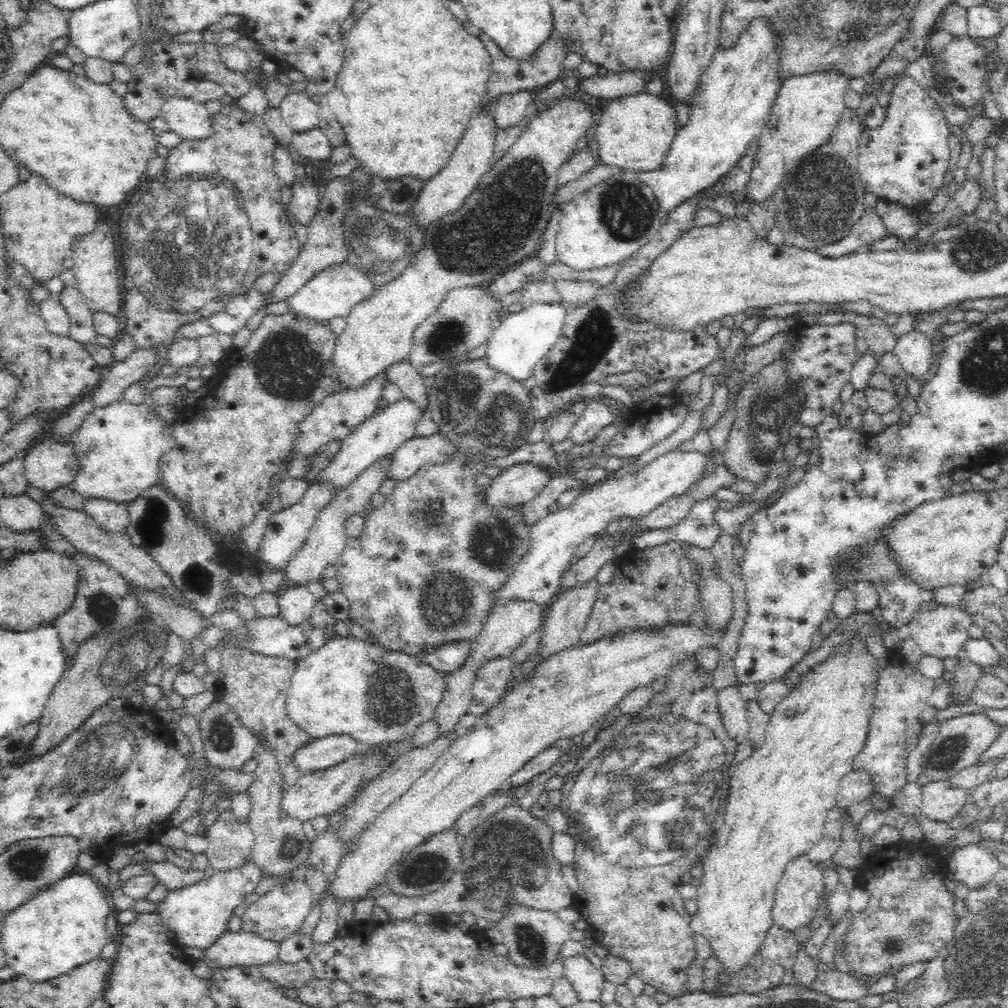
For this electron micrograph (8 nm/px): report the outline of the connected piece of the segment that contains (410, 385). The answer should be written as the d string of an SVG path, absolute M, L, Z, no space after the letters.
M408 359L387 368L382 377L384 381L400 387L403 396L416 401L416 405L420 409L427 410L429 404L427 399L428 388L424 387L424 380L422 380L419 369L415 368Z

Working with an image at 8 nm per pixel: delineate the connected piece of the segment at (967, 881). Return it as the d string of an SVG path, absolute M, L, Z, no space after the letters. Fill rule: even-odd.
M966 843L962 848L956 847L946 865L949 877L969 889L993 880L1002 866L996 857L978 843Z

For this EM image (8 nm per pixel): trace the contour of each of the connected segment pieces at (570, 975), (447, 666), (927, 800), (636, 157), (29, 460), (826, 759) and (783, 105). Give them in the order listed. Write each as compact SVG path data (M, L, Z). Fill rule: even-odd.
M584 954L565 958L564 970L564 977L569 981L580 1001L600 1001L606 981L600 970Z
M458 640L458 642L444 642L436 650L428 650L422 656L422 661L428 663L439 673L448 676L448 674L460 670L468 656L470 656L470 642Z
M946 778L939 781L930 780L921 786L921 789L920 813L932 822L947 822L956 817L970 797L969 792L954 788Z
M641 92L603 102L593 136L598 144L599 164L617 166L623 172L658 170L677 133L675 108L665 97Z
M37 440L21 456L27 483L44 493L50 494L67 486L78 472L76 450L65 442Z
M854 633L853 637L850 637L847 641L834 645L833 649L831 650L831 653L827 654L825 660L822 660L822 662L818 663L817 665L814 665L809 671L806 671L803 675L800 675L797 678L796 684L789 686L789 691L786 693L786 696L782 697L782 700L776 705L776 708L771 712L772 714L770 715L770 720L765 730L765 743L763 744L763 746L760 747L759 749L755 749L755 751L748 758L746 758L746 760L743 760L741 763L731 765L729 769L730 796L727 797L726 816L723 819L722 828L719 828L718 832L715 832L714 844L712 844L711 847L707 849L706 856L699 864L699 866L701 866L703 870L703 874L700 878L700 885L696 887L697 895L695 897L695 900L698 906L698 910L695 912L695 914L692 916L691 919L691 930L693 931L694 935L700 934L701 936L704 936L710 942L712 953L717 954L717 956L721 958L721 960L723 961L723 967L725 971L725 976L723 977L723 980L726 980L726 974L732 974L732 972L738 972L737 970L740 967L746 966L746 962L748 962L748 960L750 960L750 958L754 956L754 953L758 952L758 948L760 948L760 944L764 942L764 938L766 938L766 934L768 933L768 930L770 930L770 926L772 926L772 922L773 922L773 919L771 918L771 911L775 899L775 892L776 892L775 886L778 884L778 881L782 878L783 872L785 871L788 862L790 862L790 860L792 860L794 857L805 855L805 852L807 850L810 850L810 848L812 848L812 846L814 846L814 844L816 844L820 840L820 837L822 836L823 833L826 816L828 816L829 812L832 811L833 808L835 807L835 798L837 795L839 780L845 774L848 774L848 772L852 771L855 768L854 760L856 756L858 756L858 753L862 750L866 742L866 738L868 738L868 727L870 727L870 722L872 721L873 718L872 712L874 712L874 694L876 694L876 686L878 686L878 678L879 678L878 661L876 661L876 657L872 655L872 651L870 651L870 647L868 647L868 643L866 643L866 641L862 639L862 635L860 635L860 633Z
M822 69L789 76L782 81L770 118L760 136L755 139L758 140L758 154L750 172L747 198L756 201L774 198L784 175L832 136L846 110L844 96L850 86L850 80L850 76L840 69Z

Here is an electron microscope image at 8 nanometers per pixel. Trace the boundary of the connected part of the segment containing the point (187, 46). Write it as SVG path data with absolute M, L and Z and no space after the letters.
M158 40L152 49L156 53L156 60L152 58L152 64L145 64L142 61L131 68L132 78L127 83L127 93L122 97L125 109L130 116L147 124L162 115L162 107L168 100L174 97L191 98L196 91L197 84L203 79L197 69L194 43Z

